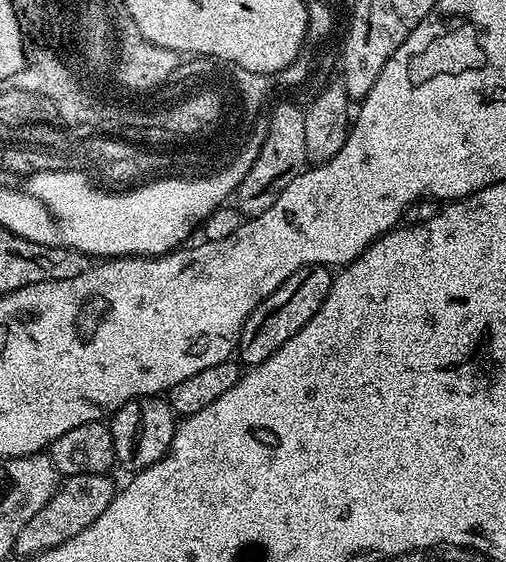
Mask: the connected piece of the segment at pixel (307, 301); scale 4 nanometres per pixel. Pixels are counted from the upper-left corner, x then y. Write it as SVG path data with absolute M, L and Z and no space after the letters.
M307 265L294 271L294 275L290 275L290 279L282 283L282 287L262 299L262 303L258 303L258 307L254 307L254 311L250 311L250 315L244 320L238 342L239 360L248 367L262 363L270 359L270 355L274 355L274 351L278 351L278 347L282 347L282 343L290 339L290 335L306 327L314 311L322 307L322 299L326 299L330 291L333 276L333 270L327 265Z

